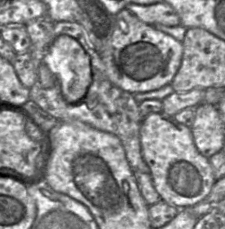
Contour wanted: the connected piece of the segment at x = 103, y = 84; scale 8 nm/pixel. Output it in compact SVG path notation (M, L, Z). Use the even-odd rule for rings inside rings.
M61 21L55 22L52 32L43 40L32 44L29 52L35 71L35 82L30 90L30 99L34 101L42 110L56 118L59 122L81 121L95 129L116 135L125 150L126 158L133 171L150 173L150 169L144 161L141 153L140 127L142 116L139 110L139 104L134 99L134 95L124 91L112 84L105 75L105 67L100 54L90 45L87 34L79 22ZM61 35L67 35L75 40L84 48L91 61L91 84L85 97L77 103L67 103L60 90L60 86L55 85L52 88L44 88L41 85L39 77L40 65L43 58L53 45L55 39Z

